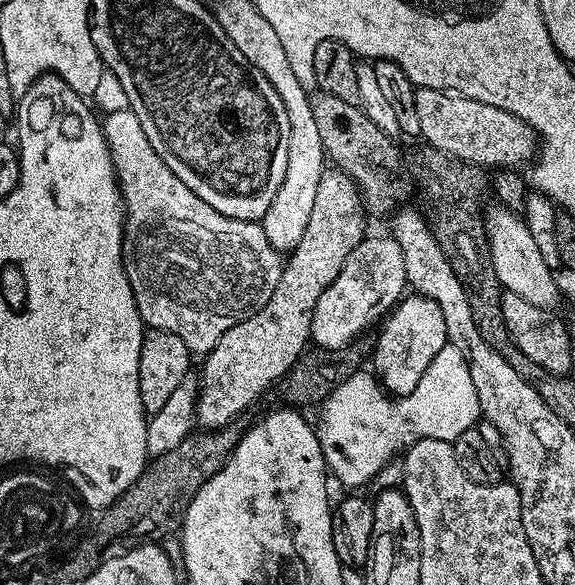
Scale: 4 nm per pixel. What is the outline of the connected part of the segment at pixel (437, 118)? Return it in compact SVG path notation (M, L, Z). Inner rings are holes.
M425 86L417 89L414 108L418 108L419 137L425 138L433 150L442 152L447 158L455 158L470 166L510 170L524 168L537 157L538 135L526 120L482 104L478 100L447 90L435 90Z

